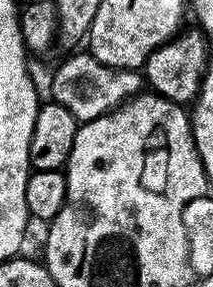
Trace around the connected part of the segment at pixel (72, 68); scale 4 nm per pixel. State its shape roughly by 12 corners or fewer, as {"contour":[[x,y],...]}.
{"contour":[[93,54],[59,64],[49,97],[83,123],[139,93],[139,71]]}

